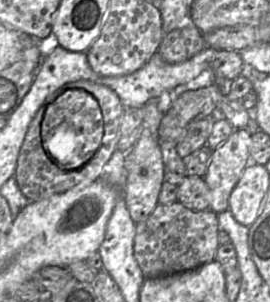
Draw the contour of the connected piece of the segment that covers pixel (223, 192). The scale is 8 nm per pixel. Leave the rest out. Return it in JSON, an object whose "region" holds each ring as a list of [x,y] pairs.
{"region":[[[235,129],[228,140],[213,150],[212,161],[203,179],[208,186],[210,197],[209,209],[217,214],[229,209],[231,192],[237,185],[245,168],[251,163],[251,137],[252,135],[246,129]]]}

